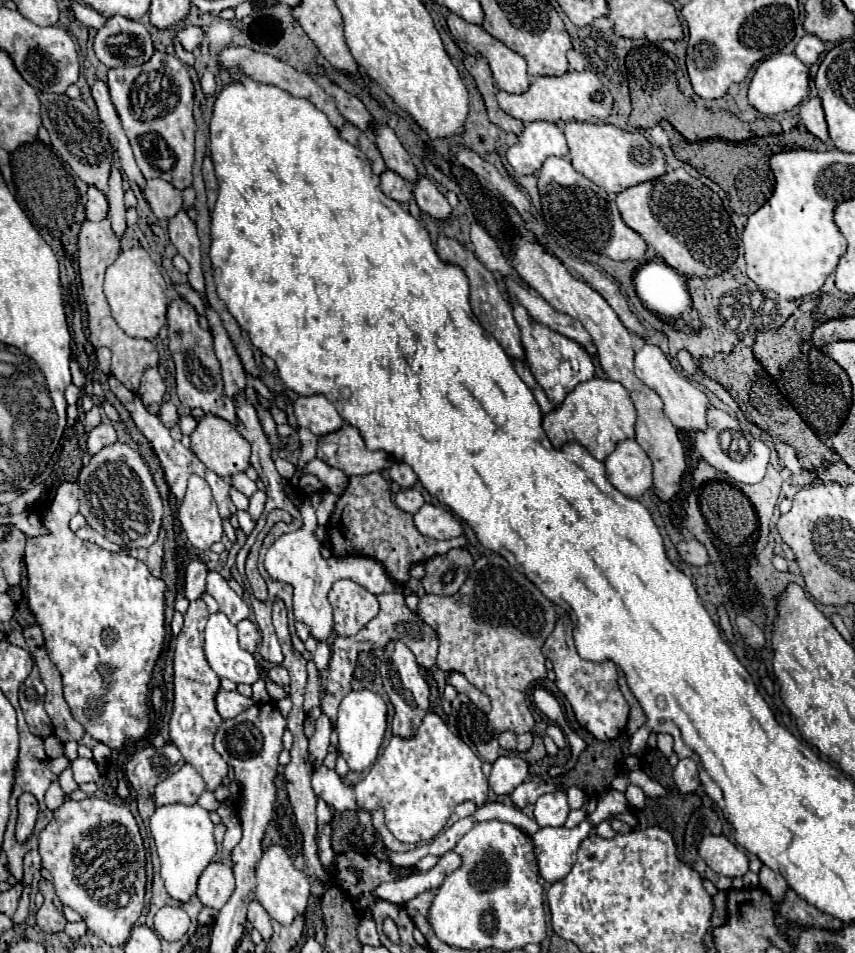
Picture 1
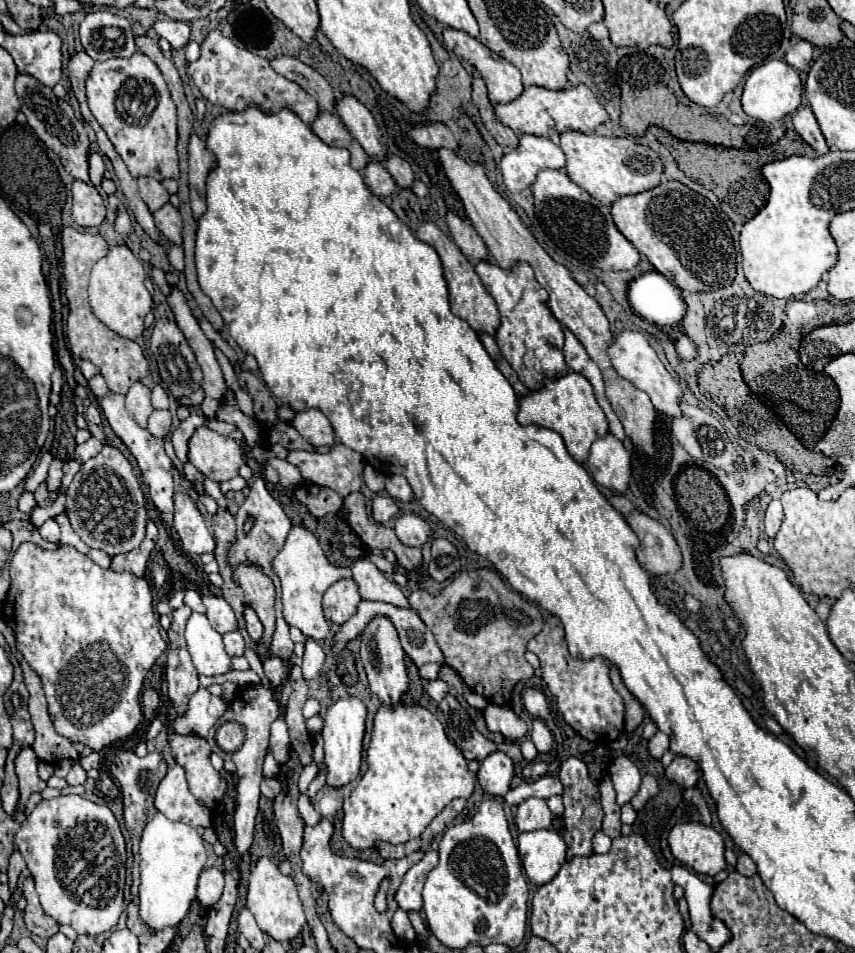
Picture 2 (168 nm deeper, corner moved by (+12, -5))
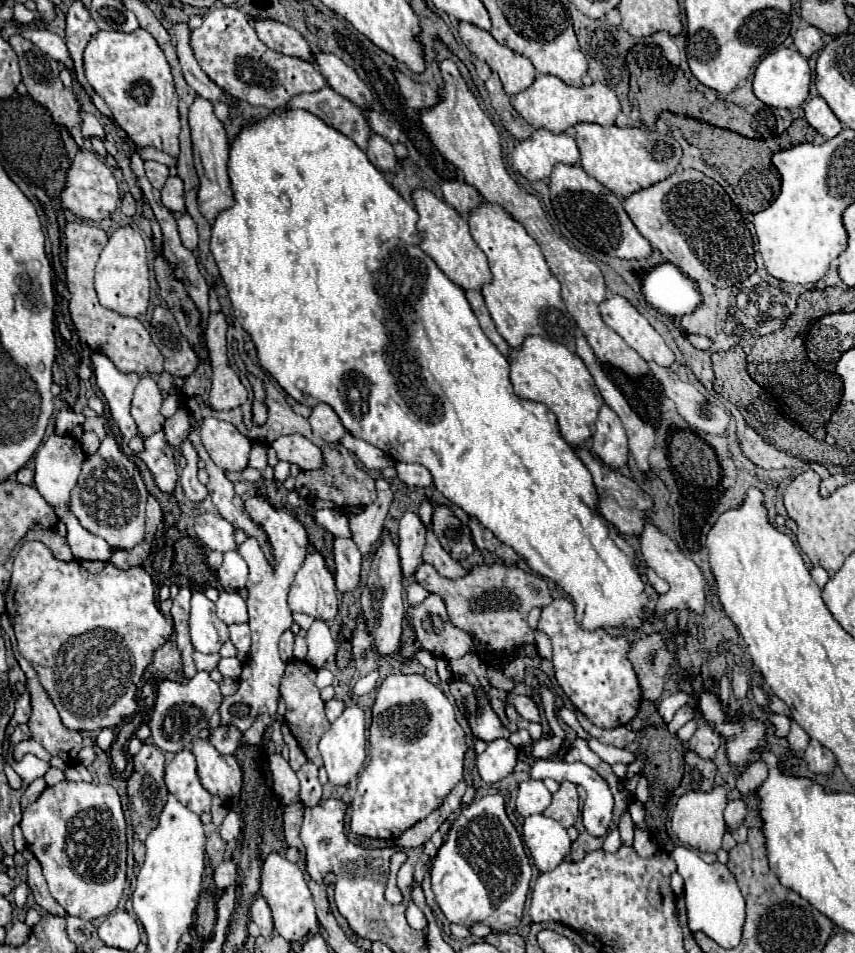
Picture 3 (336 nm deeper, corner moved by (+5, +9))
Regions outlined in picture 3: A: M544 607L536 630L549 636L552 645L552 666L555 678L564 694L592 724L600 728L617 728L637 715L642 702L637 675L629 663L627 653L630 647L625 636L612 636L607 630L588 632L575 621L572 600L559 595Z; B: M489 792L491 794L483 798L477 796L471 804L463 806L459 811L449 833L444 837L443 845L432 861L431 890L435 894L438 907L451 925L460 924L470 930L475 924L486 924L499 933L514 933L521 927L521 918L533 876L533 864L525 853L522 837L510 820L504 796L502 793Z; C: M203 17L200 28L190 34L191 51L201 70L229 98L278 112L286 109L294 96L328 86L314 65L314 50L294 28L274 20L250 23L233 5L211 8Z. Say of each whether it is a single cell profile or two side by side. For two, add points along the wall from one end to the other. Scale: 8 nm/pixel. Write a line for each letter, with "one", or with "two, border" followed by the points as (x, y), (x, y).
A: one
B: one
C: two, border (252, 23), (251, 25), (256, 35), (275, 51), (313, 63)

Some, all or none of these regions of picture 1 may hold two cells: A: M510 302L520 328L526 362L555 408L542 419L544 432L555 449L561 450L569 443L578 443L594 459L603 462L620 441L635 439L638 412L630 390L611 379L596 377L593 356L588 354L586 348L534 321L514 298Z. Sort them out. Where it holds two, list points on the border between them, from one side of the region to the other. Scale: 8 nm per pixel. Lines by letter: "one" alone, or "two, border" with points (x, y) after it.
A: two, border (595, 377), (580, 382), (555, 408)

